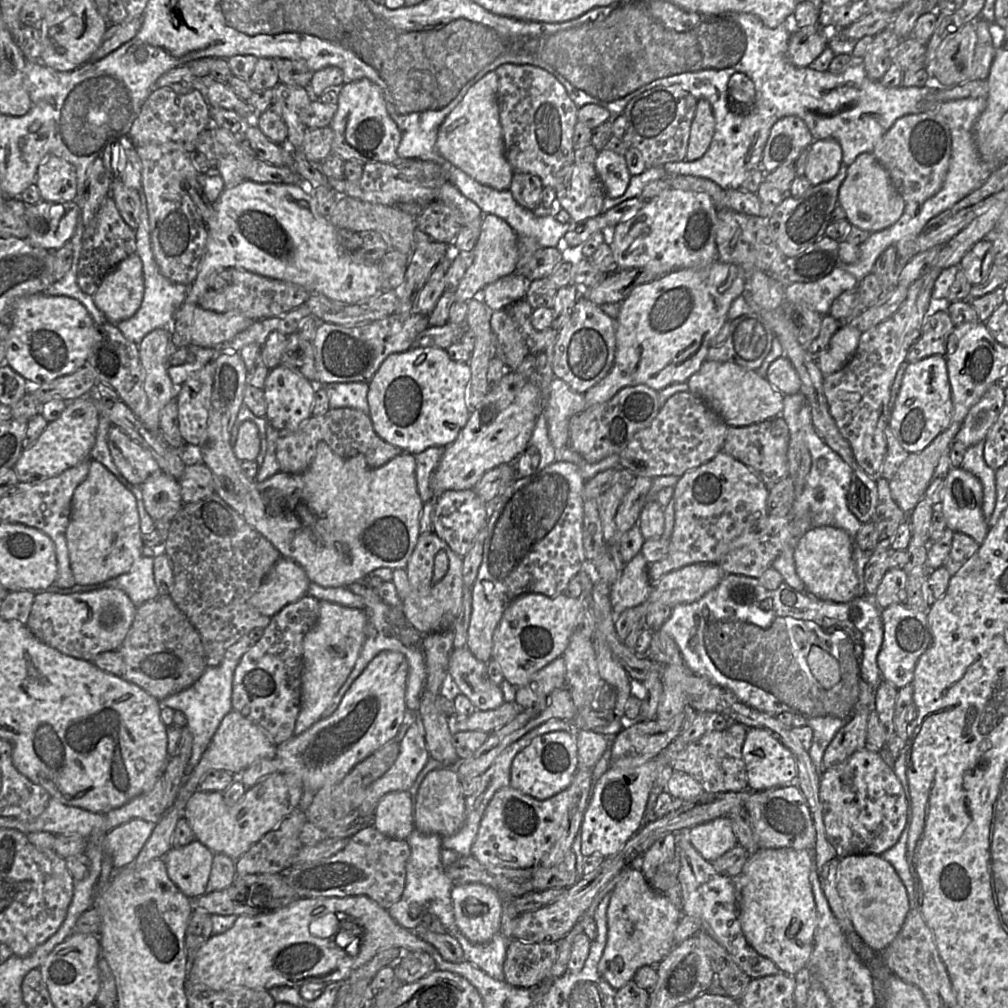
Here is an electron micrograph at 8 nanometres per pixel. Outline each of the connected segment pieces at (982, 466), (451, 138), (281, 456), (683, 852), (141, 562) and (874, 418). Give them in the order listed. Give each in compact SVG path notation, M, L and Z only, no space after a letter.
M985 441L967 447L961 467L976 477L983 486L983 515L988 521L996 504L996 471L990 468L984 459Z
M495 70L475 82L440 125L435 147L443 158L479 183L503 191L510 189L514 171L504 153L497 91Z
M333 408L321 415L306 419L296 431L285 429L278 431L276 458L280 471L285 473L305 471L316 455L319 442L325 442L335 454L344 458L362 454L365 456L367 464L373 468L384 465L402 453L402 450L377 435L369 415L354 408Z
M688 831L675 833L677 857L680 862L678 881L683 900L683 915L698 918L702 930L721 944L735 963L751 978L757 979L781 973L770 959L760 955L747 942L740 924L737 891L732 878L718 873L713 864L705 860L691 845Z
M141 556L131 566L131 569L124 574L104 582L92 585L75 584L71 588L59 588L50 585L43 592L53 592L58 594L71 594L77 592L87 592L100 588L116 588L127 594L132 603L139 607L148 600L157 599L159 597L158 588L154 581L153 574L153 557Z
M939 274L923 275L909 286L907 298L891 317L863 332L851 360L838 372L824 377L829 410L849 442L859 466L874 480L882 477L887 445L885 429L891 417L891 387L900 365L921 335L923 324L936 306L932 291Z

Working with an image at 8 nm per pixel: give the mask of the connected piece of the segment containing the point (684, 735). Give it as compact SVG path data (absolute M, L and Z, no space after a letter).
M700 712L668 746L651 759L631 757L611 760L607 771L594 782L591 797L585 810L579 834L584 857L600 854L604 858L615 855L642 827L642 820L652 788L663 770L688 745L713 729L712 720L719 714Z

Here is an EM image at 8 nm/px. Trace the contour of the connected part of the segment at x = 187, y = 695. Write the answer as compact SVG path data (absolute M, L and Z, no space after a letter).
M249 635L242 636L235 644L231 645L225 652L223 660L217 666L207 667L201 677L190 687L170 695L160 701L161 707L170 707L180 710L187 718L187 726L193 736L191 756L186 764L183 783L192 770L199 763L203 753L207 749L214 733L221 721L232 710L232 686L234 671L243 656L251 646Z

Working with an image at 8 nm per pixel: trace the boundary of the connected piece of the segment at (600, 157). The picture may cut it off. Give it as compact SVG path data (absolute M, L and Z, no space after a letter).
M604 148L598 152L594 166L607 197L616 198L625 193L631 175L623 155Z

